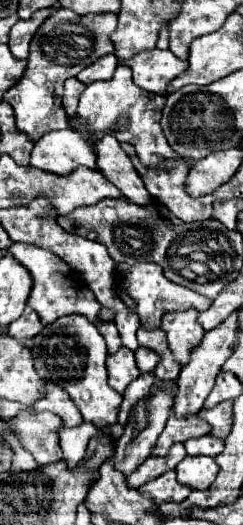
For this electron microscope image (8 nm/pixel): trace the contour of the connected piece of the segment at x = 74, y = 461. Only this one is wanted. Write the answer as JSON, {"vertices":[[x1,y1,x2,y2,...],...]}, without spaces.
{"vertices":[[83,422,75,428,67,428,67,426,59,428,59,442,61,442,61,450,63,450,63,460,71,472,77,470,79,464,85,460,87,444,95,436,103,436,103,430,91,422]]}

